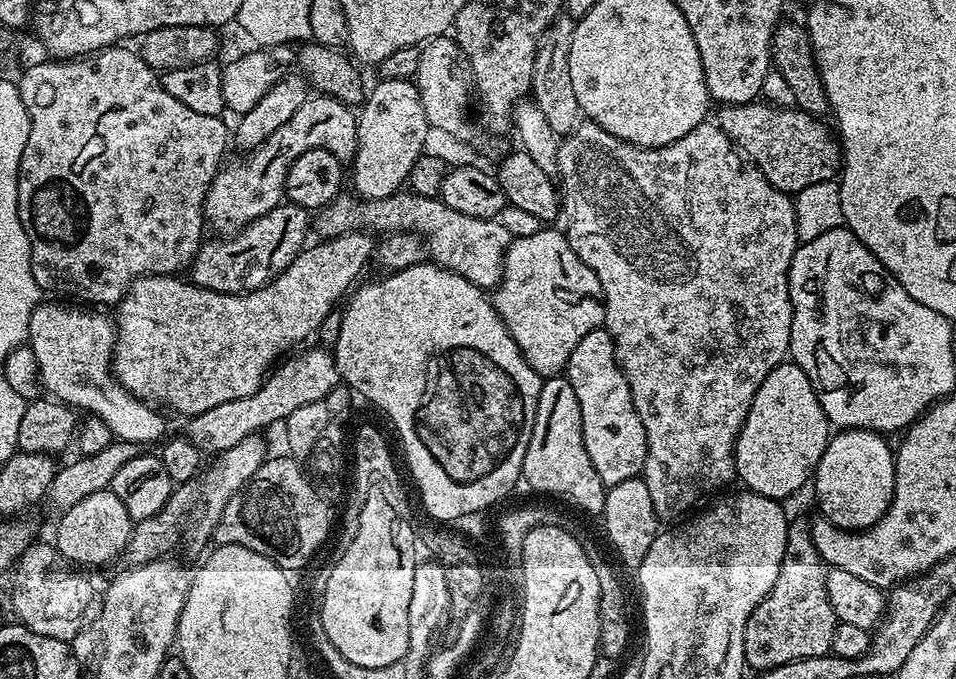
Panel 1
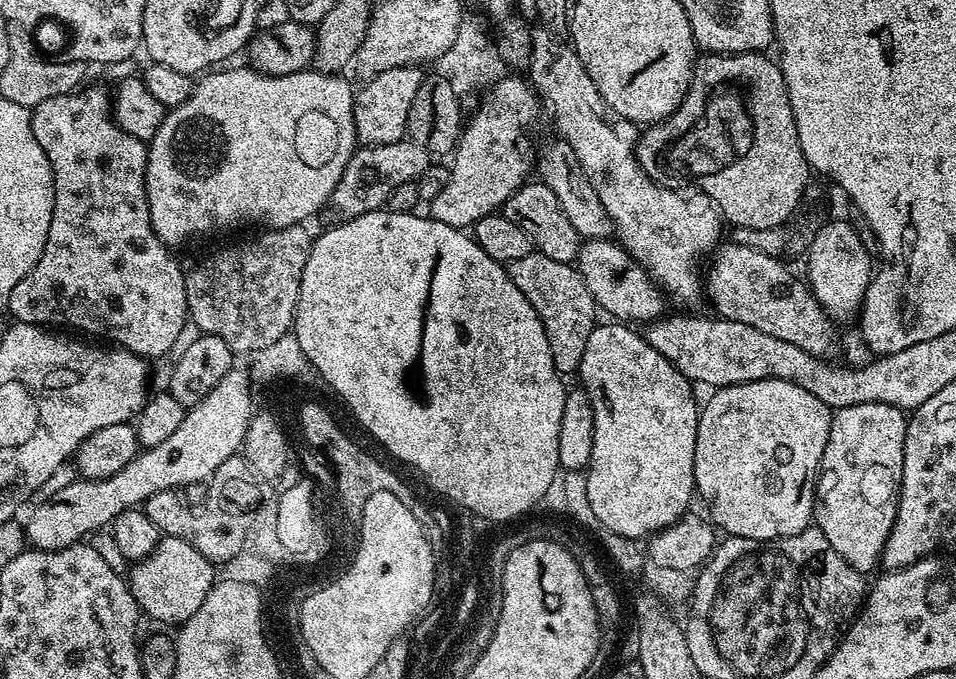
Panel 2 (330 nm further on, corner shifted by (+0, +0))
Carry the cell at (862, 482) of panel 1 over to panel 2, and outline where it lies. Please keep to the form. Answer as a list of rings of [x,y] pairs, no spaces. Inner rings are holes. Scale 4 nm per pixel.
[[[878,402],[835,409],[832,418],[830,438],[826,442],[816,477],[814,524],[822,530],[822,534],[826,534],[830,546],[834,546],[834,550],[838,550],[838,554],[842,554],[842,558],[854,566],[854,570],[865,574],[871,573],[871,568],[880,564],[886,538],[890,538],[890,530],[894,526],[907,425],[905,413],[901,409]]]

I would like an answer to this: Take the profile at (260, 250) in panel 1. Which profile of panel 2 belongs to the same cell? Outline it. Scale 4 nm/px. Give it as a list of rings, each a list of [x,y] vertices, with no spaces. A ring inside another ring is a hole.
[[[407,138],[393,144],[357,147],[350,162],[346,162],[346,170],[342,170],[342,178],[338,178],[338,186],[334,186],[330,208],[340,215],[337,217],[341,221],[353,220],[367,212],[381,211],[394,188],[415,181],[416,177],[425,172],[429,163],[428,149]]]

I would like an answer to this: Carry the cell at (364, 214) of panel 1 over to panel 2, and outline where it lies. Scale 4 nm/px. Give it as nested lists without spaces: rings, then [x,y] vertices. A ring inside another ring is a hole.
[[[535,250],[526,254],[526,258],[518,258],[518,262],[510,262],[506,267],[508,277],[514,286],[518,286],[518,290],[522,290],[522,294],[526,294],[542,322],[544,333],[552,347],[557,372],[579,373],[582,350],[586,350],[586,342],[598,323],[596,299],[590,290],[586,290],[586,282],[582,282],[580,273],[572,264],[554,262],[554,258],[546,258]]]

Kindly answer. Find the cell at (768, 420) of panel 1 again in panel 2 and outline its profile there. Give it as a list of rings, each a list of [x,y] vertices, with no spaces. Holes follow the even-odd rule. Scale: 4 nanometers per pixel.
[[[755,380],[745,384],[732,384],[729,388],[718,388],[711,393],[708,401],[703,401],[699,409],[700,421],[696,431],[694,446],[694,478],[696,492],[708,503],[707,515],[729,536],[754,538],[755,540],[778,540],[781,536],[793,536],[809,527],[814,520],[814,497],[816,495],[816,477],[820,470],[822,454],[826,450],[826,442],[830,438],[830,426],[834,415],[833,409],[827,408],[814,394],[802,390],[802,386],[794,386],[794,382],[785,380]]]

